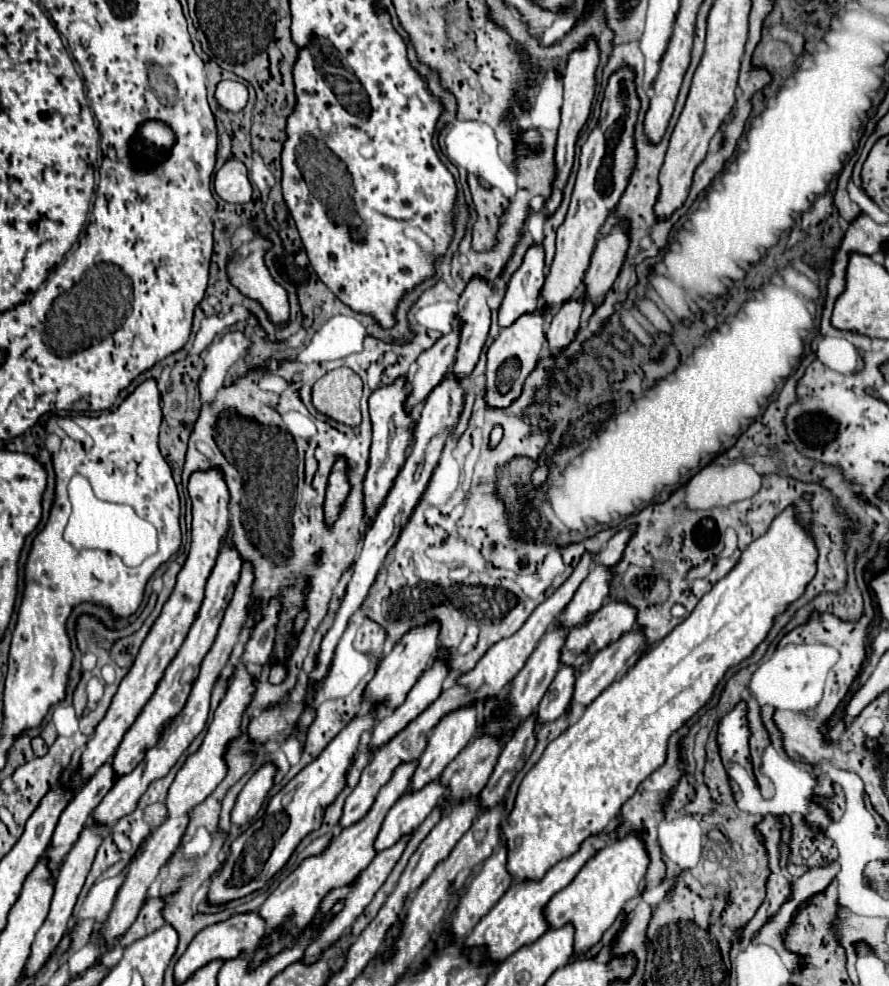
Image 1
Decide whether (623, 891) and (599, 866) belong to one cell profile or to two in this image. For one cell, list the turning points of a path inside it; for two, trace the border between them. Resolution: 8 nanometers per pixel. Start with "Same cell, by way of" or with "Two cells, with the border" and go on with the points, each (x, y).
Same cell, by way of (610, 877)

